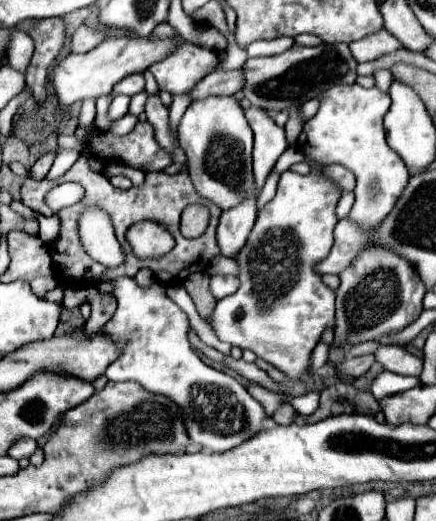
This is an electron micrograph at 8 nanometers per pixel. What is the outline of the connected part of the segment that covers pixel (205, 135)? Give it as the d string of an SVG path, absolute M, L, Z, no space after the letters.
M207 96L203 100L193 100L179 122L179 146L187 156L187 172L199 196L215 202L219 208L231 208L239 204L245 196L253 192L253 172L251 172L251 148L253 132L245 120L241 104L233 96Z

